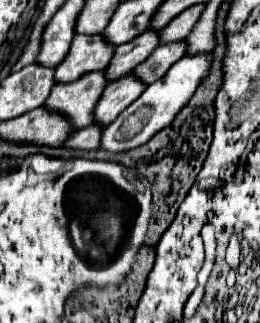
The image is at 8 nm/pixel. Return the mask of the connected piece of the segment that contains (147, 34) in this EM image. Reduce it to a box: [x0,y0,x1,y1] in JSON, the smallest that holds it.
[105,30,159,82]

